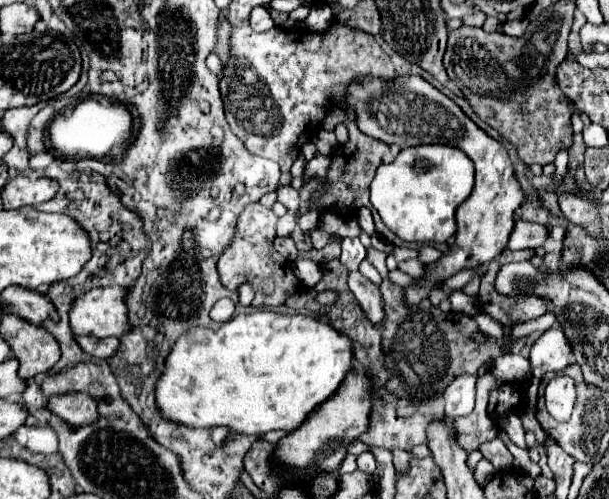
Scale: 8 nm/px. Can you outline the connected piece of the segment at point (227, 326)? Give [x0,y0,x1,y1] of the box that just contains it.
[155,311,353,435]

